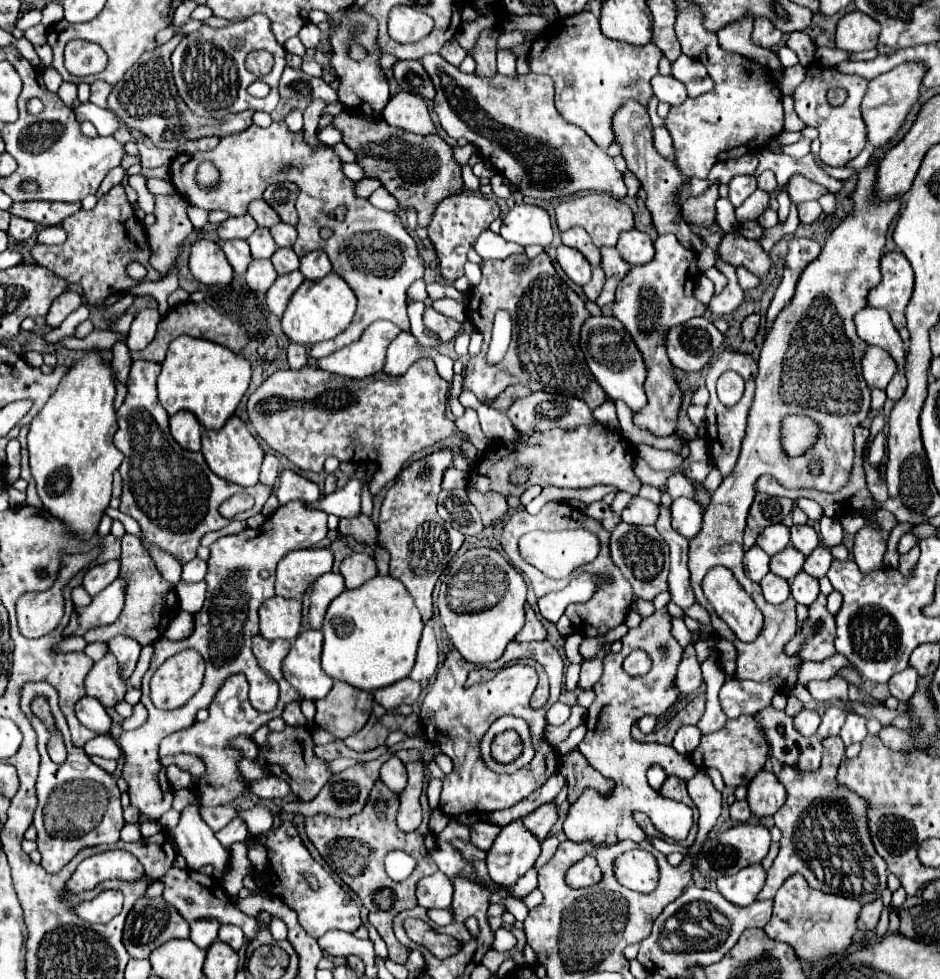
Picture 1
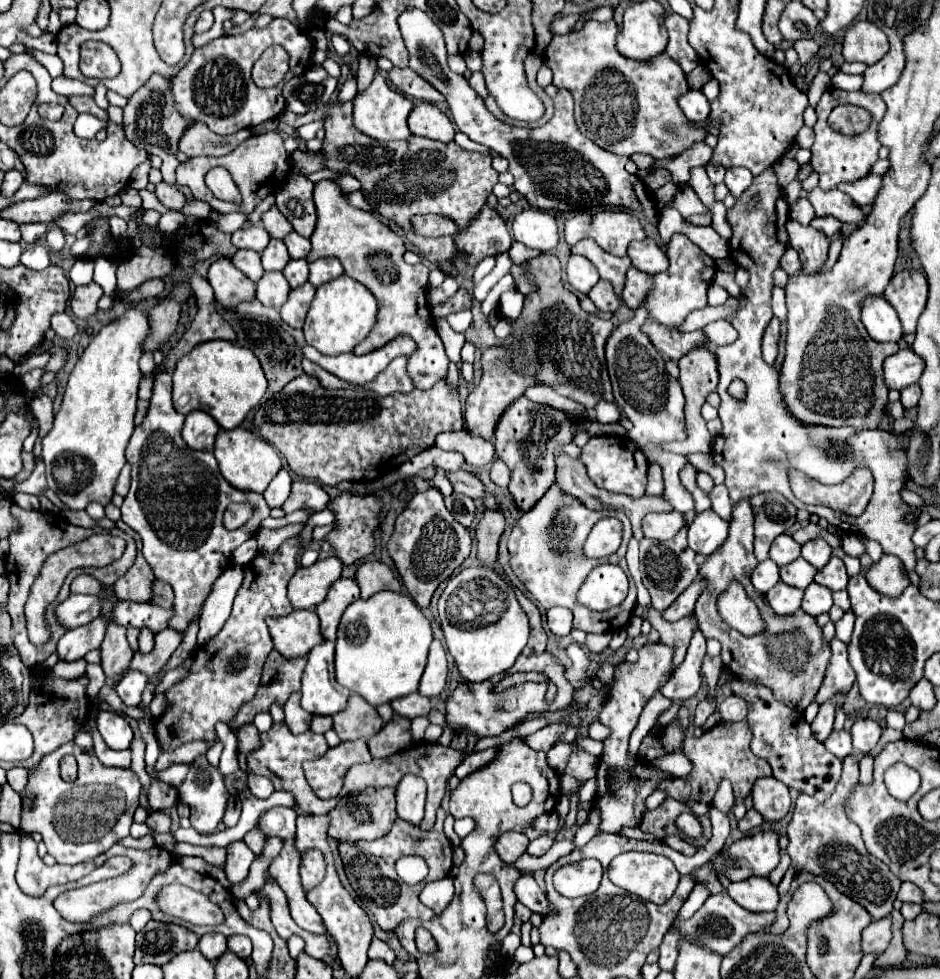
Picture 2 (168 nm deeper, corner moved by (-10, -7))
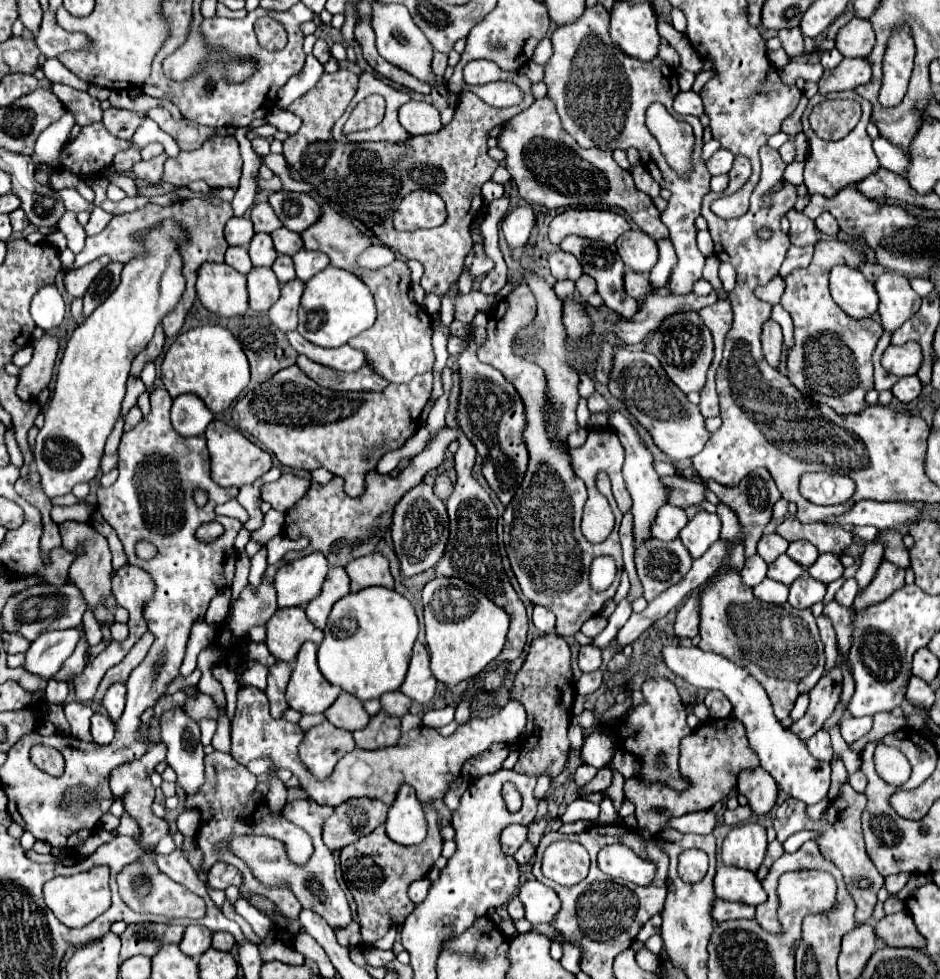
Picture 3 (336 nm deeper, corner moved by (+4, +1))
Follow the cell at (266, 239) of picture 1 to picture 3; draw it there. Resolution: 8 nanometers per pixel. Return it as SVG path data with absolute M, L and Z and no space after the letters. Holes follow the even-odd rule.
M255 234L249 242L249 256L253 266L271 266L277 258L277 252L273 248L269 234Z

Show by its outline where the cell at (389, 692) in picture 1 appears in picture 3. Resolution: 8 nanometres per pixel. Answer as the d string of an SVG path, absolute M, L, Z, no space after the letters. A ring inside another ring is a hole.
M399 690L383 694L379 700L381 700L383 710L387 714L391 714L391 716L397 716L397 718L401 718L403 714L407 714L409 712L409 706L411 706L411 700L403 692L399 692Z

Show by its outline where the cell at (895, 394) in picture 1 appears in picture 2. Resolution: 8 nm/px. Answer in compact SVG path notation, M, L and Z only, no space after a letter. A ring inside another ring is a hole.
M911 384L911 386L901 390L901 402L903 402L905 408L915 408L917 402L919 402L919 396L921 396L919 384Z

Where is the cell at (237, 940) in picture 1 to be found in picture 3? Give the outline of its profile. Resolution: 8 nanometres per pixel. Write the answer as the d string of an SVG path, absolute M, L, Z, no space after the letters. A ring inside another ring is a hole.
M215 932L213 934L213 948L229 952L233 946L235 946L235 940L233 940L233 936L229 932Z

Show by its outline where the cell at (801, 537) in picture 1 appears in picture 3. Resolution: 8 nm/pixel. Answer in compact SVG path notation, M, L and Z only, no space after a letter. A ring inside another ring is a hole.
M807 540L791 542L789 548L787 548L787 554L789 554L795 562L799 562L803 568L809 568L809 566L817 560L817 556L819 556L817 548L813 548L813 544L809 544Z

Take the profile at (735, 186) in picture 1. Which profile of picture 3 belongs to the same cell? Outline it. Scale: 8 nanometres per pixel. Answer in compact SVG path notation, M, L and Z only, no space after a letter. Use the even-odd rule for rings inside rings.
M719 148L713 158L707 162L707 168L709 168L709 174L711 176L721 176L721 174L729 174L733 166L733 154L729 150L723 150Z

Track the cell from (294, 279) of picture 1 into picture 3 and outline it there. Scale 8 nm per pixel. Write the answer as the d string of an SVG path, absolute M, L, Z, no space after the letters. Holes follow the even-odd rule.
M293 278L291 282L281 286L279 300L269 308L269 320L281 332L287 332L289 328L297 328L297 308L301 294L303 294L303 282L299 278Z

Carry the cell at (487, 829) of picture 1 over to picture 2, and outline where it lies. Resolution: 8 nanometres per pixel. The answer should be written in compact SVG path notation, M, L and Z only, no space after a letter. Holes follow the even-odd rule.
M507 832L507 834L501 834L497 844L495 844L495 850L499 852L499 856L505 860L505 862L515 862L525 850L527 850L527 836L521 834L521 832Z

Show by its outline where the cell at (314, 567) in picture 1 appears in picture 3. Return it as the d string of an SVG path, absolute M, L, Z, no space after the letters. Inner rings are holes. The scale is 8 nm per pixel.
M313 552L305 558L283 564L275 574L275 590L279 608L307 604L321 592L329 564L323 552Z

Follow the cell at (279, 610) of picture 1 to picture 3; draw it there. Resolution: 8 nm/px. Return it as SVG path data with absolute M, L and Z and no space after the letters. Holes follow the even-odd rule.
M279 608L271 620L265 624L267 628L267 648L269 652L283 662L293 662L301 644L311 640L319 644L323 640L323 632L315 628L305 616L303 608Z

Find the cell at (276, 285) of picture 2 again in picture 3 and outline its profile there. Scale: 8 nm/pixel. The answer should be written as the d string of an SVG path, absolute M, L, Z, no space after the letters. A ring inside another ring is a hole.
M251 268L247 274L249 306L255 312L267 312L279 298L279 280L271 268Z

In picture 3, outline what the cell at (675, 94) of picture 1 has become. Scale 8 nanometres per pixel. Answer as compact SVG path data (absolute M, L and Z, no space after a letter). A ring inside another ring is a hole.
M681 90L681 92L675 96L673 108L675 108L675 112L679 112L679 114L693 114L693 116L701 116L701 114L703 114L701 98L699 98L699 94L693 92L693 90L687 90L687 92Z

